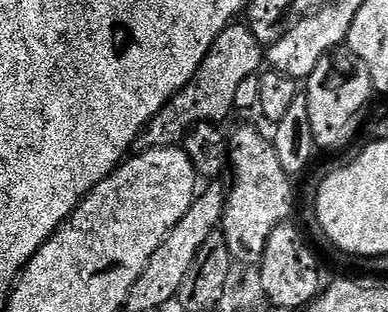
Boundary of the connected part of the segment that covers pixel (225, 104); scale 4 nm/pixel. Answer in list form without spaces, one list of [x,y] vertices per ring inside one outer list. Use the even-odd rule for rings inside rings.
[[[232,24],[224,28],[221,36],[213,40],[213,48],[205,56],[201,68],[185,84],[185,88],[178,90],[173,97],[143,125],[143,131],[135,137],[133,147],[135,154],[144,154],[157,148],[179,146],[183,137],[199,122],[222,123],[222,118],[230,116],[236,109],[236,89],[246,77],[259,74],[265,62],[265,47],[253,36],[253,32],[246,24]]]

